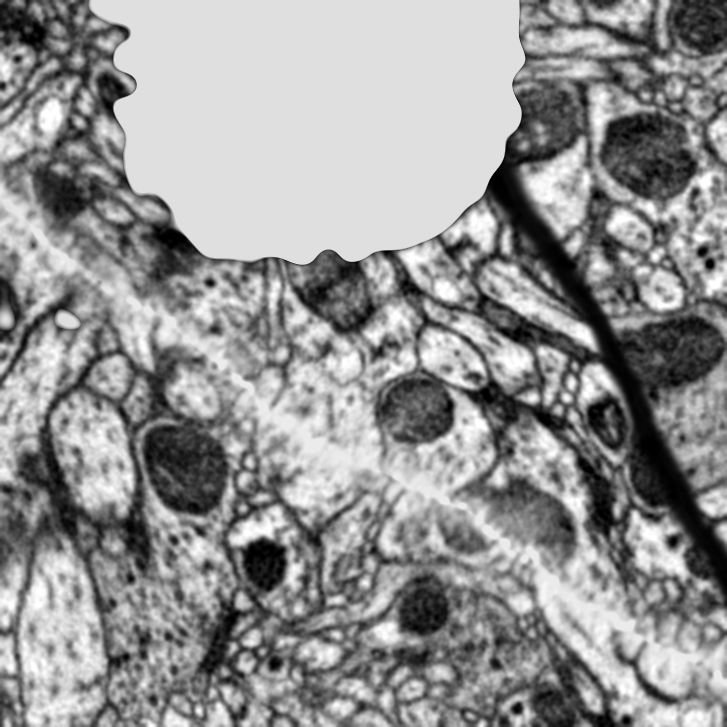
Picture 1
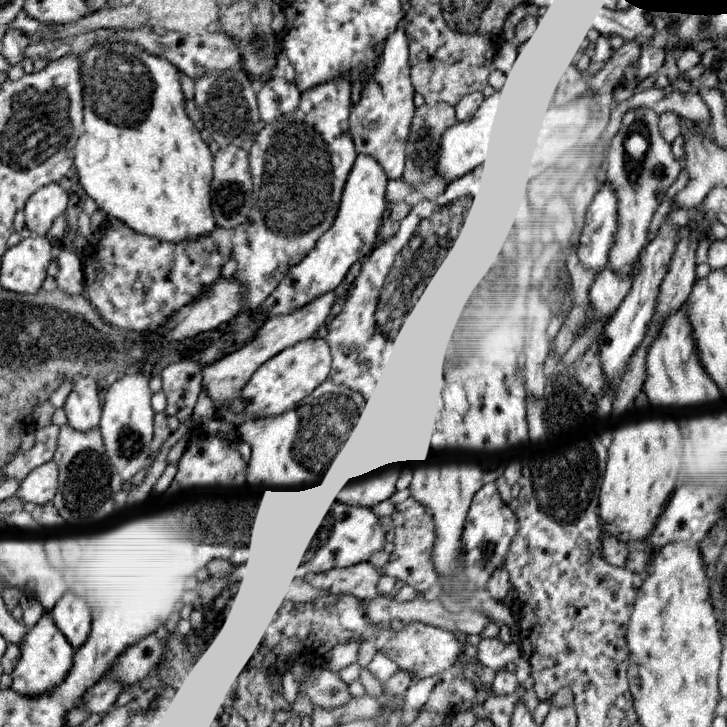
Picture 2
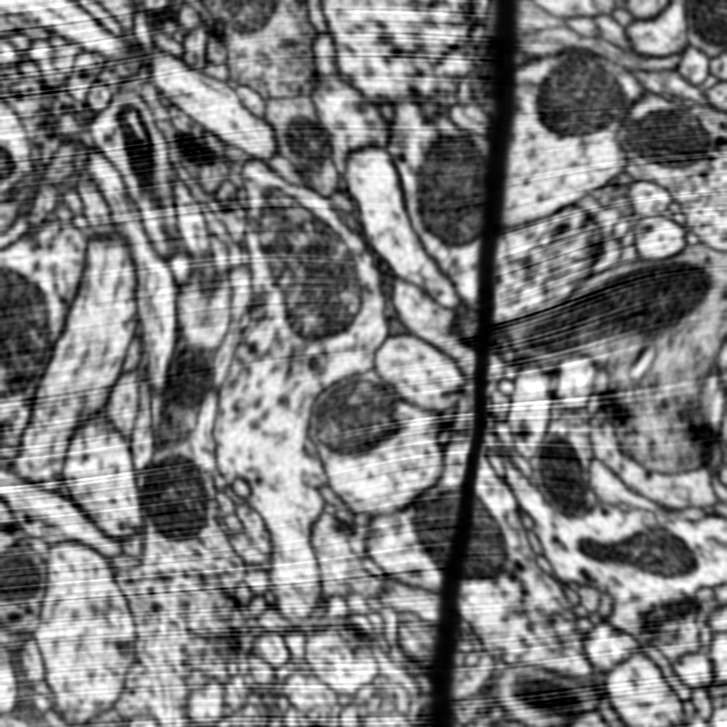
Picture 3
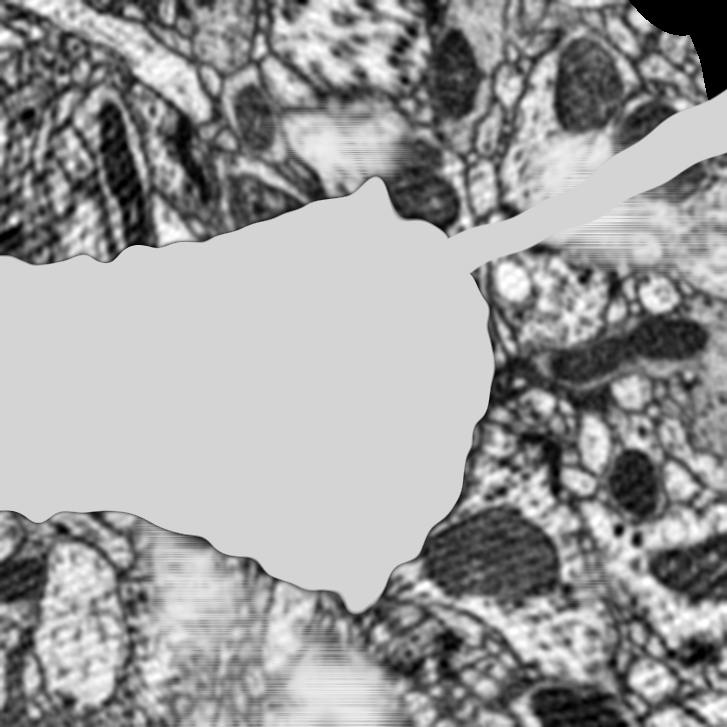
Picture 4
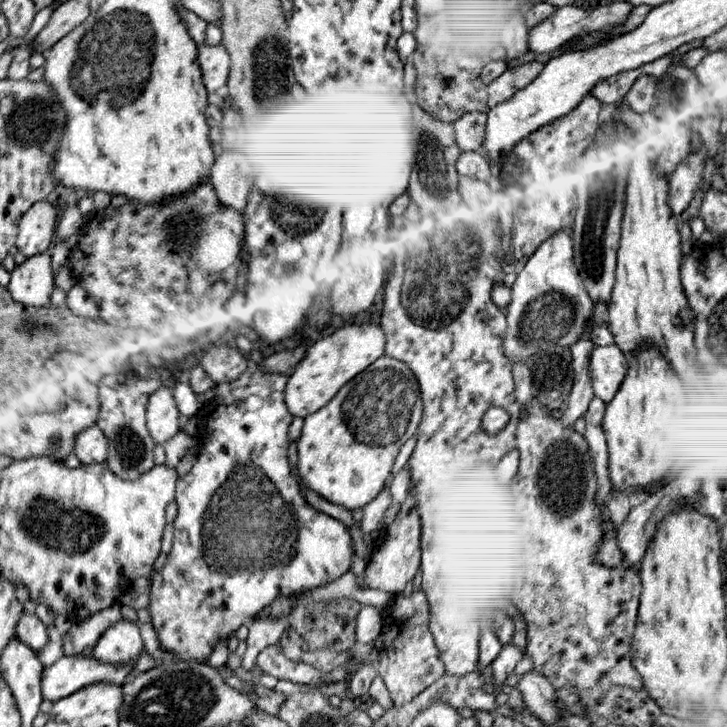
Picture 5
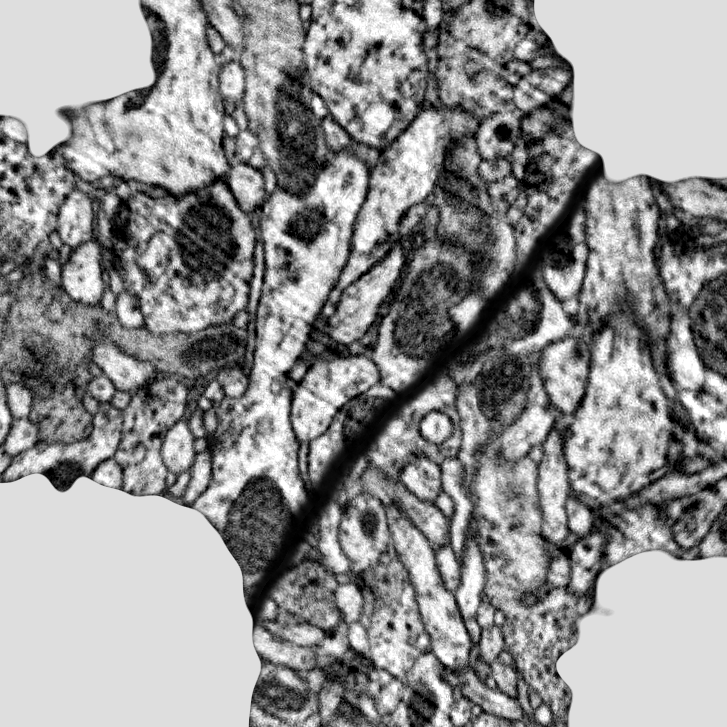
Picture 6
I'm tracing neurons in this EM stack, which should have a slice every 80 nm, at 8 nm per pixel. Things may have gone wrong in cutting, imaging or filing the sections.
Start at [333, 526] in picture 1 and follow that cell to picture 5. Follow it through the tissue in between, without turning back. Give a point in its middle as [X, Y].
[394, 560]

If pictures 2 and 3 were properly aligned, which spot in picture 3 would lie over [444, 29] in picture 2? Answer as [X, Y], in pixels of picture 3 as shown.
[270, 23]

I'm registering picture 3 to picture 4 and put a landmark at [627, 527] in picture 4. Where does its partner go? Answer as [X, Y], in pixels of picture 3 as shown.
[558, 514]

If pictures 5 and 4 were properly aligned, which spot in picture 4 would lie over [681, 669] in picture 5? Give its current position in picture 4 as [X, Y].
[84, 660]

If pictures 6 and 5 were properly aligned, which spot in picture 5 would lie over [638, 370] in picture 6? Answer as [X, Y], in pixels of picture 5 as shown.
[659, 364]

